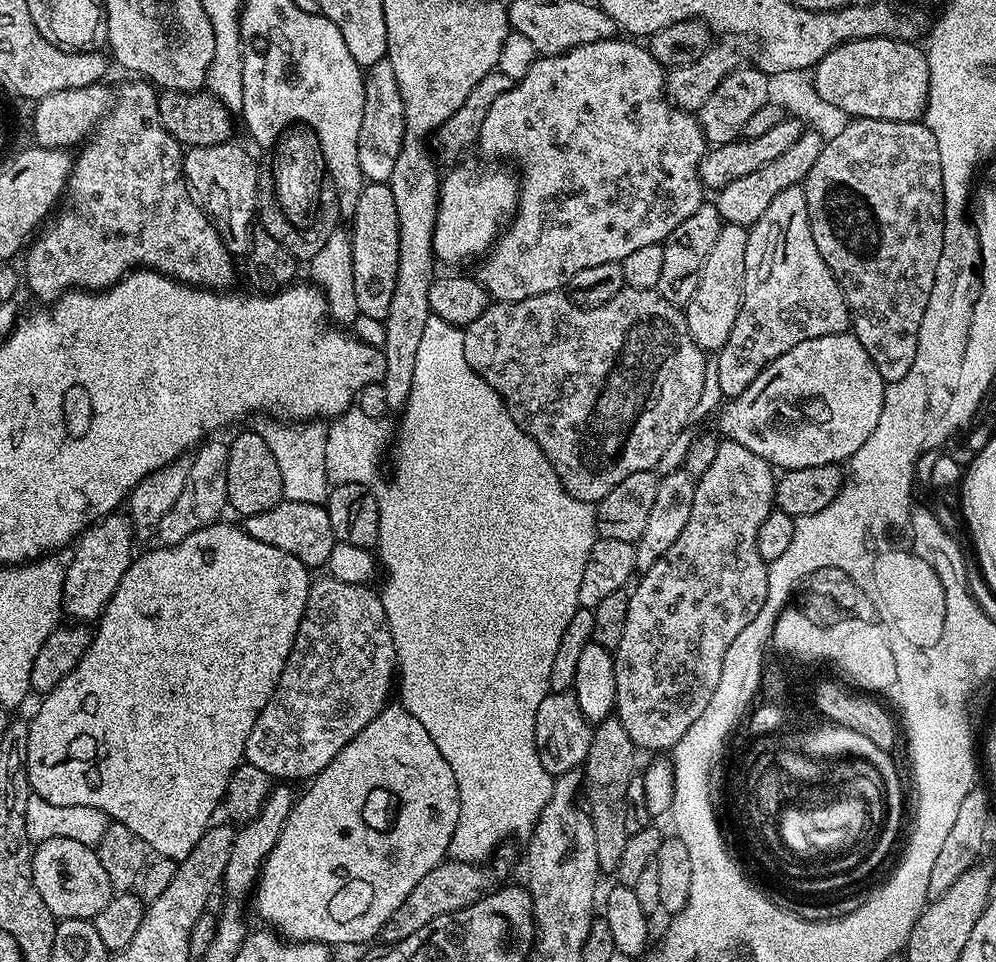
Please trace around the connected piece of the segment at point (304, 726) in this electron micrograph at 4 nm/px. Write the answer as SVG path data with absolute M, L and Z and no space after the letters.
M324 574L321 575L321 580L313 579L308 586L308 597L306 598L306 610L304 611L304 617L302 618L302 622L298 626L298 634L294 638L294 646L290 650L290 658L286 658L286 666L282 670L282 674L278 678L278 686L274 690L274 694L268 699L266 702L266 706L262 710L262 714L258 714L258 718L254 722L254 730L250 730L250 738L246 738L246 746L244 747L244 760L247 763L253 764L260 770L264 770L266 774L271 776L271 778L275 778L277 781L280 782L297 782L296 780L304 780L307 781L309 778L316 776L323 768L326 766L330 766L330 762L334 762L334 758L337 754L342 750L342 746L346 746L348 743L356 737L358 733L367 724L370 722L374 722L374 718L382 709L389 703L390 697L388 695L393 695L394 692L394 681L397 679L398 676L398 665L396 663L396 651L394 650L394 638L390 634L390 626L388 625L388 619L386 618L386 610L382 606L382 602L380 601L380 592L374 590L371 592L371 587L368 584L351 584L350 582L342 582L338 578L334 578L333 576Z

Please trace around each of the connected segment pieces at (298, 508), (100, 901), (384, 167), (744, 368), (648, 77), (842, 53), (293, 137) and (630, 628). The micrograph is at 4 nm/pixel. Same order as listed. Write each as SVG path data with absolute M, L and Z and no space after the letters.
M283 499L278 506L270 510L262 510L262 514L250 514L243 517L242 527L246 534L258 538L258 542L266 542L266 546L274 546L286 554L294 554L298 562L302 562L310 570L327 565L330 550L338 542L334 534L334 526L330 526L330 514L324 504L311 504Z
M50 838L35 845L32 873L34 886L38 886L38 894L42 894L42 902L46 902L46 906L50 906L60 920L91 920L114 895L112 883L110 878L106 878L106 869L102 867L95 847L74 842L74 838Z
M387 58L374 62L364 72L364 109L362 130L358 130L358 166L362 166L365 181L387 184L394 174L394 162L404 148L404 107L398 80L394 78L394 66Z
M797 186L782 190L748 233L744 297L730 338L715 353L714 380L716 376L724 398L740 396L767 364L798 346L798 342L837 336L849 328L848 304L830 266L826 266L818 246L814 246L804 189Z
M613 38L599 40L589 44L579 44L569 52L557 56L540 56L528 68L528 73L521 80L517 79L502 98L497 98L494 106L486 114L482 122L482 130L478 141L478 149L484 156L493 156L493 161L517 160L524 167L524 173L519 173L520 199L518 211L510 223L501 231L497 241L490 251L479 261L480 273L478 279L487 290L493 301L513 304L522 298L534 298L538 294L555 292L563 289L578 270L586 266L602 266L602 262L615 264L626 258L634 250L642 246L659 244L705 199L706 192L700 183L700 163L706 151L704 129L699 119L693 113L676 107L666 98L666 69L649 52L643 43L632 38Z
M875 36L874 38L862 38L854 42L846 42L840 44L836 48L828 51L821 60L816 63L814 71L811 73L810 81L812 87L816 90L816 99L821 105L833 104L840 112L845 112L845 117L859 118L865 116L866 118L878 118L879 120L893 120L894 122L910 122L911 120L919 121L924 115L926 106L928 105L928 91L930 90L930 70L928 66L928 57L923 47L919 48L919 43L911 40L898 40L894 36Z
M289 125L281 132L279 138L274 143L272 154L274 156L272 161L270 161L270 167L272 169L272 179L275 182L276 200L288 219L290 219L292 225L307 227L312 220L311 214L319 203L321 182L326 176L324 155L322 154L321 143L318 142L317 134L307 125Z
M721 439L714 462L706 474L696 480L694 506L686 521L686 530L682 530L670 550L639 577L640 581L635 581L636 589L634 584L628 597L626 630L612 661L616 687L614 715L626 726L626 734L630 734L637 749L664 754L676 747L682 734L694 726L710 698L714 698L730 642L758 618L762 602L766 602L768 564L759 556L756 539L759 527L773 512L776 482L773 465L758 459L738 442Z

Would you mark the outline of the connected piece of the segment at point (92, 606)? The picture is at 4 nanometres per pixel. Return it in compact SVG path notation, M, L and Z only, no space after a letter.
M120 510L104 516L80 533L71 549L71 552L73 551L72 561L67 561L64 569L63 611L67 615L69 612L72 615L69 617L73 621L99 621L100 615L114 594L114 590L118 590L126 570L132 565L134 559L132 540L134 541L132 521Z

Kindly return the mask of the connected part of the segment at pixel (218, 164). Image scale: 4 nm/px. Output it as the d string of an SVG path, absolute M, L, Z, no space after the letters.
M237 142L218 146L198 146L184 152L184 178L208 219L218 230L226 250L236 258L251 253L256 214L258 163Z

